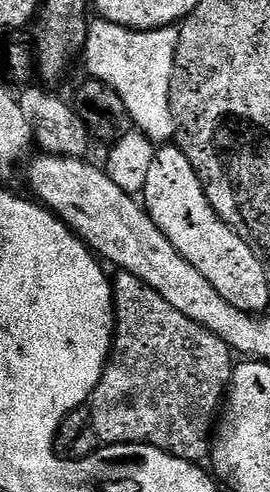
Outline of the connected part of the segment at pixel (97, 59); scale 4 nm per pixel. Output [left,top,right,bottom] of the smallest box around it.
[84,17,178,145]

